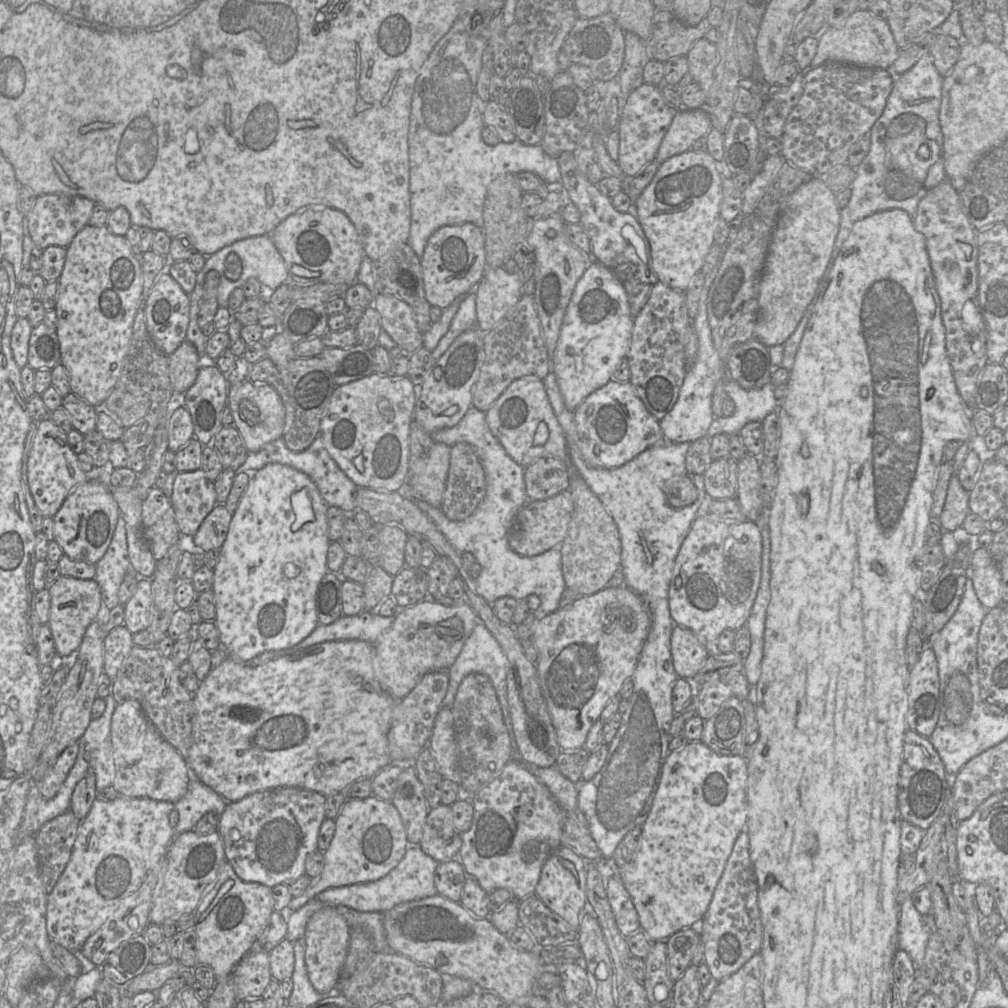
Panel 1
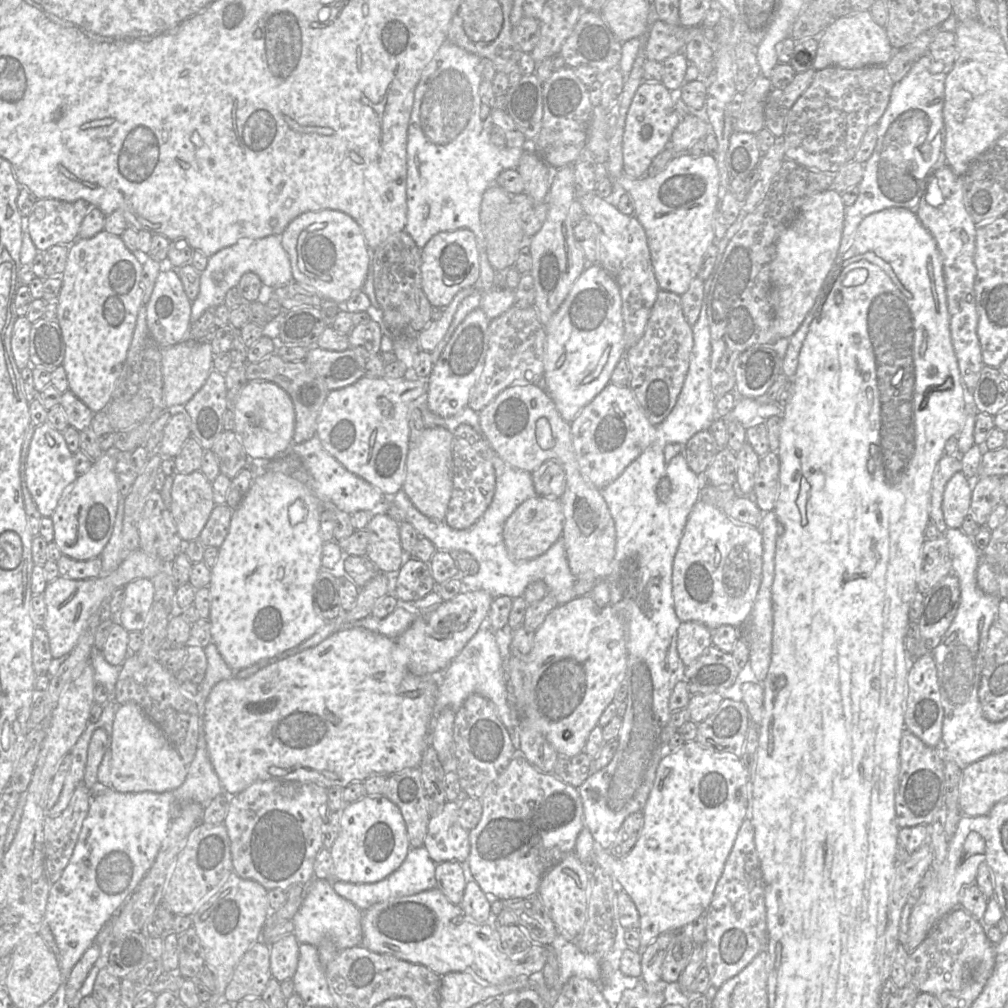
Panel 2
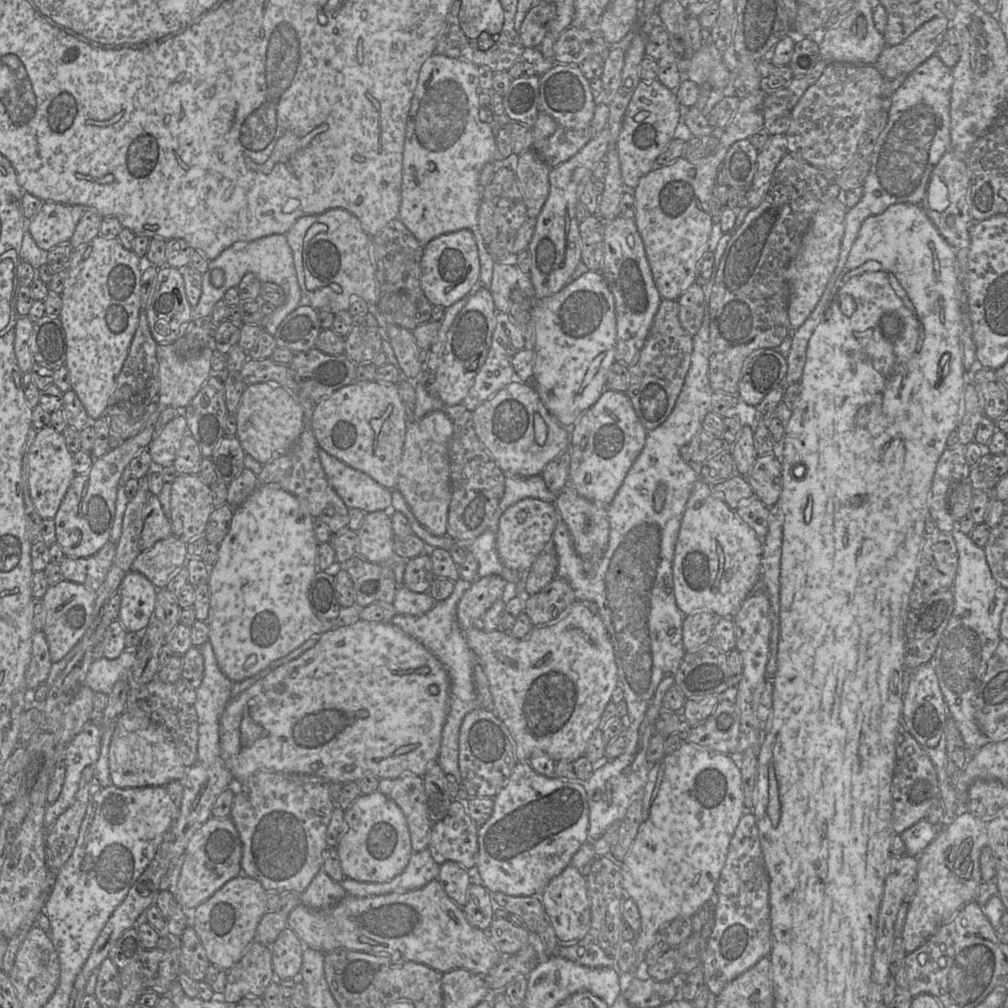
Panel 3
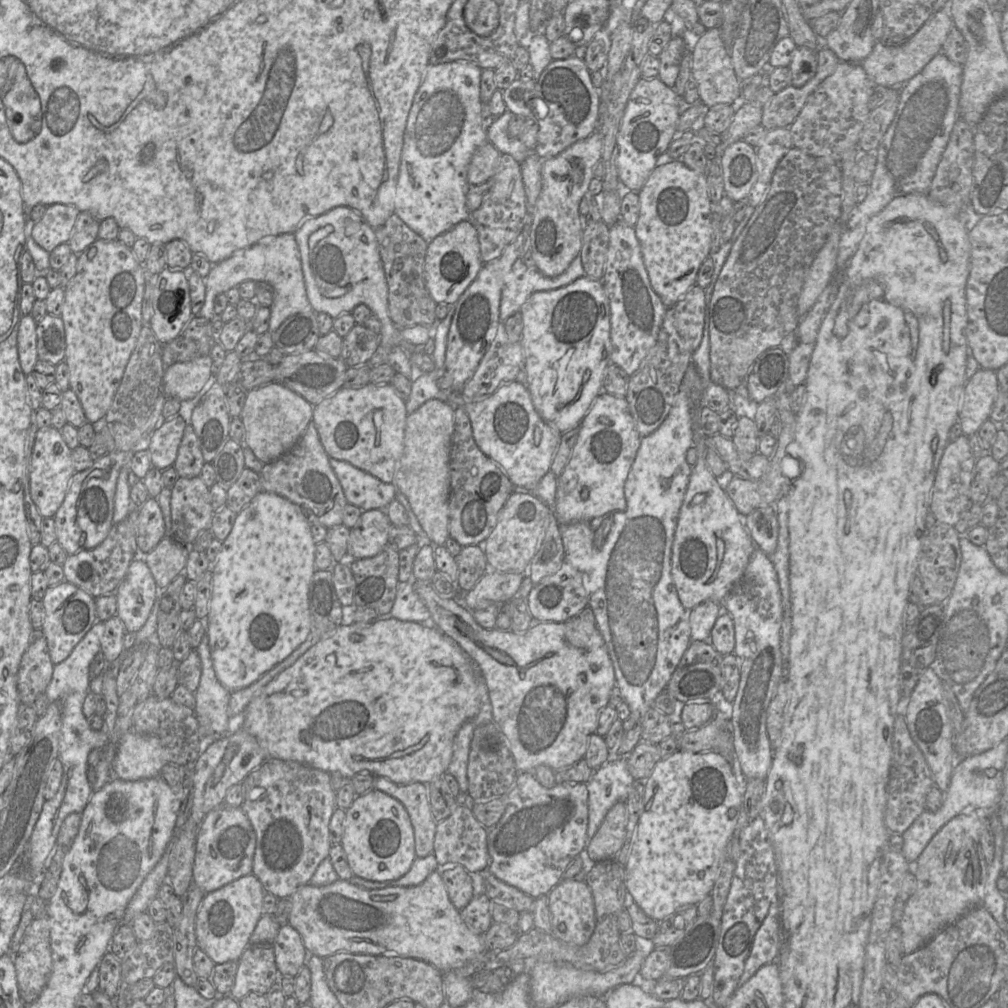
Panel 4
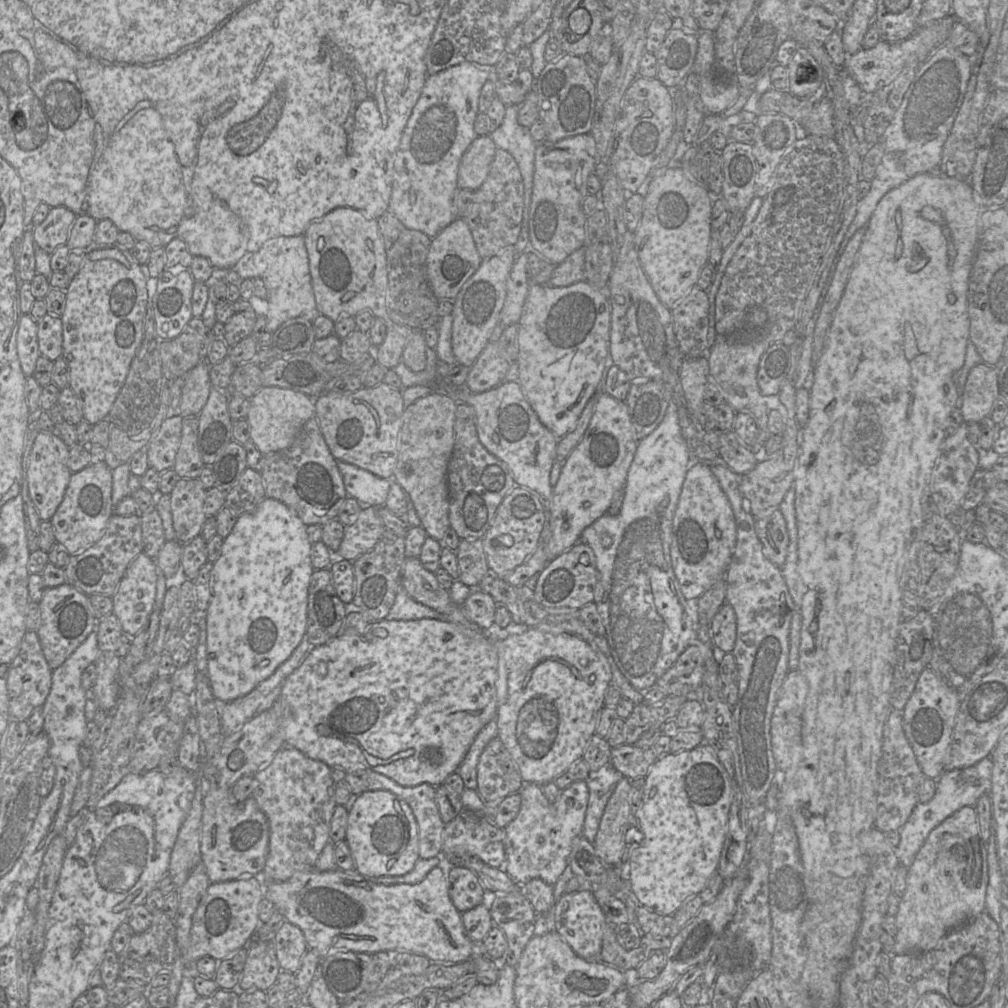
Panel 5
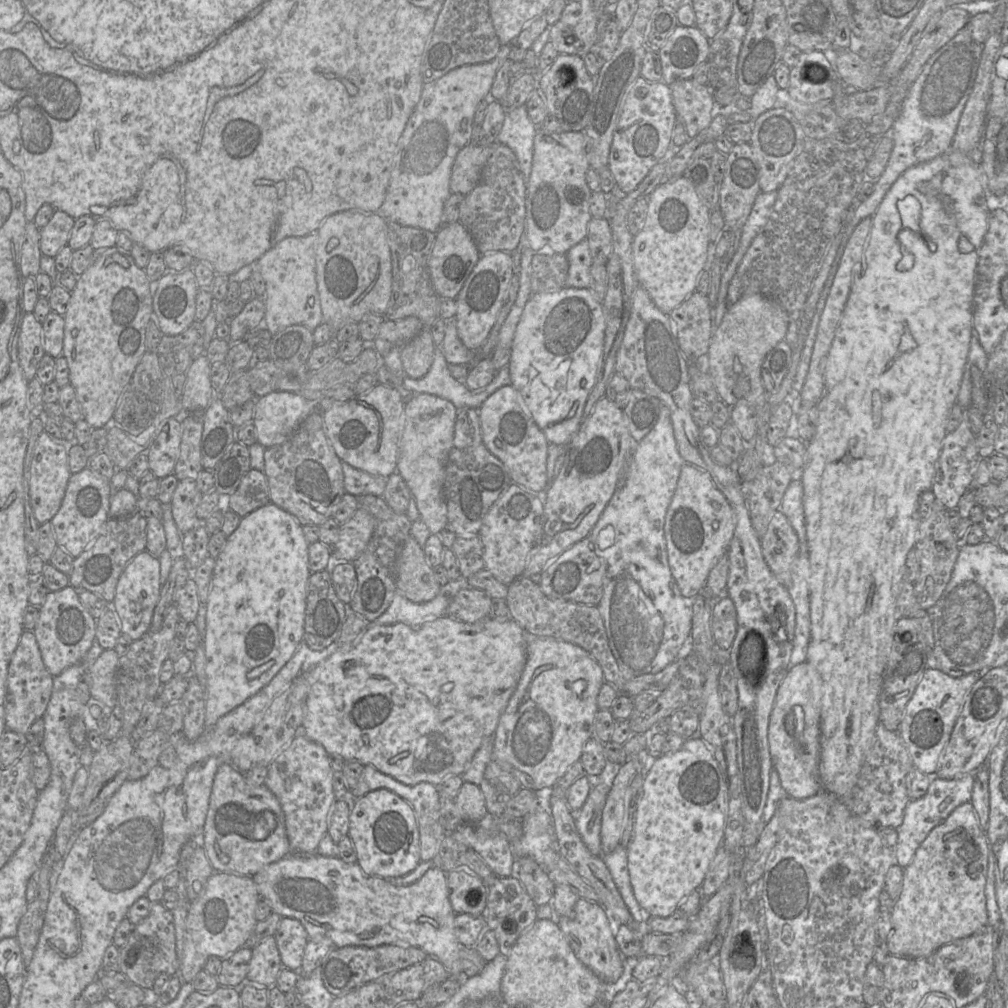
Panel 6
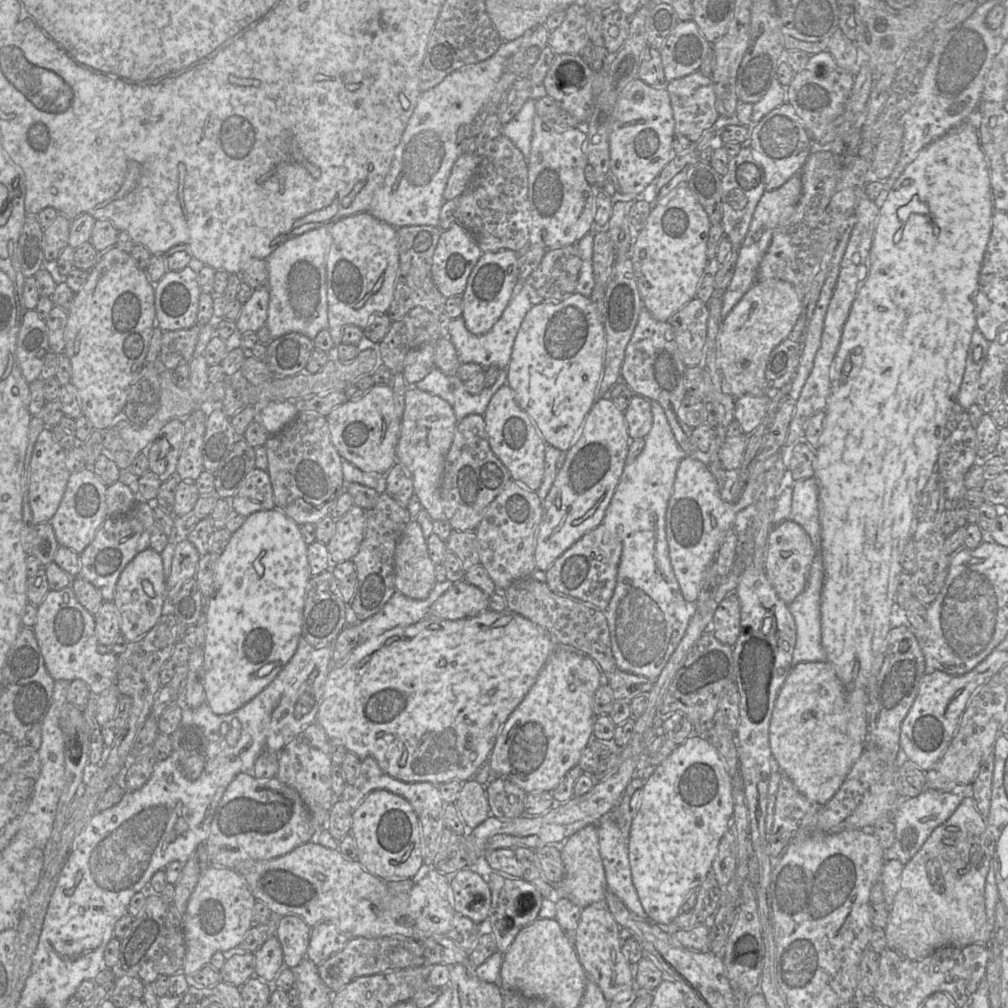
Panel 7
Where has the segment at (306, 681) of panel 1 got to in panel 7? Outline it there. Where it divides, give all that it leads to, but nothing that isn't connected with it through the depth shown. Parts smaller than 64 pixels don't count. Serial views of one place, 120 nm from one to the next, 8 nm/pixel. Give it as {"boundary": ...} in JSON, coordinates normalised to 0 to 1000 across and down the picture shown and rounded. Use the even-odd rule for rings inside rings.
{"boundary":[[[484,603],[473,611],[454,615],[423,612],[410,620],[393,622],[359,636],[339,660],[330,661],[321,681],[313,716],[326,733],[336,734],[345,745],[358,753],[371,752],[377,762],[390,772],[401,776],[427,776],[433,780],[449,773],[463,775],[484,756],[497,721],[529,681],[552,641],[553,638],[540,624],[503,603],[497,607]]]}

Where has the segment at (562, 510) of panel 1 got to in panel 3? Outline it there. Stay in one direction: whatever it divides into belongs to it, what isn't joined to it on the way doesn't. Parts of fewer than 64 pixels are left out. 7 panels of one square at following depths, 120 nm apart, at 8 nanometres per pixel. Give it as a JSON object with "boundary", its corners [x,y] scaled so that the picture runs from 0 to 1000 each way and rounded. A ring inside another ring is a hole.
{"boundary":[[[532,494],[518,495],[503,504],[495,515],[492,530],[493,548],[498,560],[521,569],[548,534],[554,514],[550,499]]]}

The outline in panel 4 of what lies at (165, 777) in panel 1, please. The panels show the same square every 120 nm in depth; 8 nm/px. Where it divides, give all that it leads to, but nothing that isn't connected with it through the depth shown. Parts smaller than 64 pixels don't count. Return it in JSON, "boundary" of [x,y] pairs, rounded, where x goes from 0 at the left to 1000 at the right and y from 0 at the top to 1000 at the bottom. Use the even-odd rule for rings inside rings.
{"boundary":[[[128,725],[119,732],[111,767],[120,774],[135,775],[158,770],[164,758],[165,746],[155,731]]]}

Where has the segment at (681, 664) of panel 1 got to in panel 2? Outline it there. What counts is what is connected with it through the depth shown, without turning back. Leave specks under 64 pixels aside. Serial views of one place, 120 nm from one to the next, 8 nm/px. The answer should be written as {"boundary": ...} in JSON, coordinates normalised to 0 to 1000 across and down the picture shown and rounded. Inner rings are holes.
{"boundary":[[[694,617],[675,618],[672,626],[672,646],[680,661],[684,661],[706,640],[706,627],[707,625]]]}

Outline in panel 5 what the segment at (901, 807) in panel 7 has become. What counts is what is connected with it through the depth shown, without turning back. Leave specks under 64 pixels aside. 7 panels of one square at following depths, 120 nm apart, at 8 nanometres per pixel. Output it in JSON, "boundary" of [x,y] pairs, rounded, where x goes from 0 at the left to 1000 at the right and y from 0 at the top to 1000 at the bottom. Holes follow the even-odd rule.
{"boundary":[[[978,751],[965,760],[938,765],[930,774],[927,791],[919,797],[911,797],[900,815],[892,823],[893,835],[888,841],[893,858],[902,861],[922,827],[937,813],[957,800],[966,800],[971,792],[982,788],[985,755]]]}

